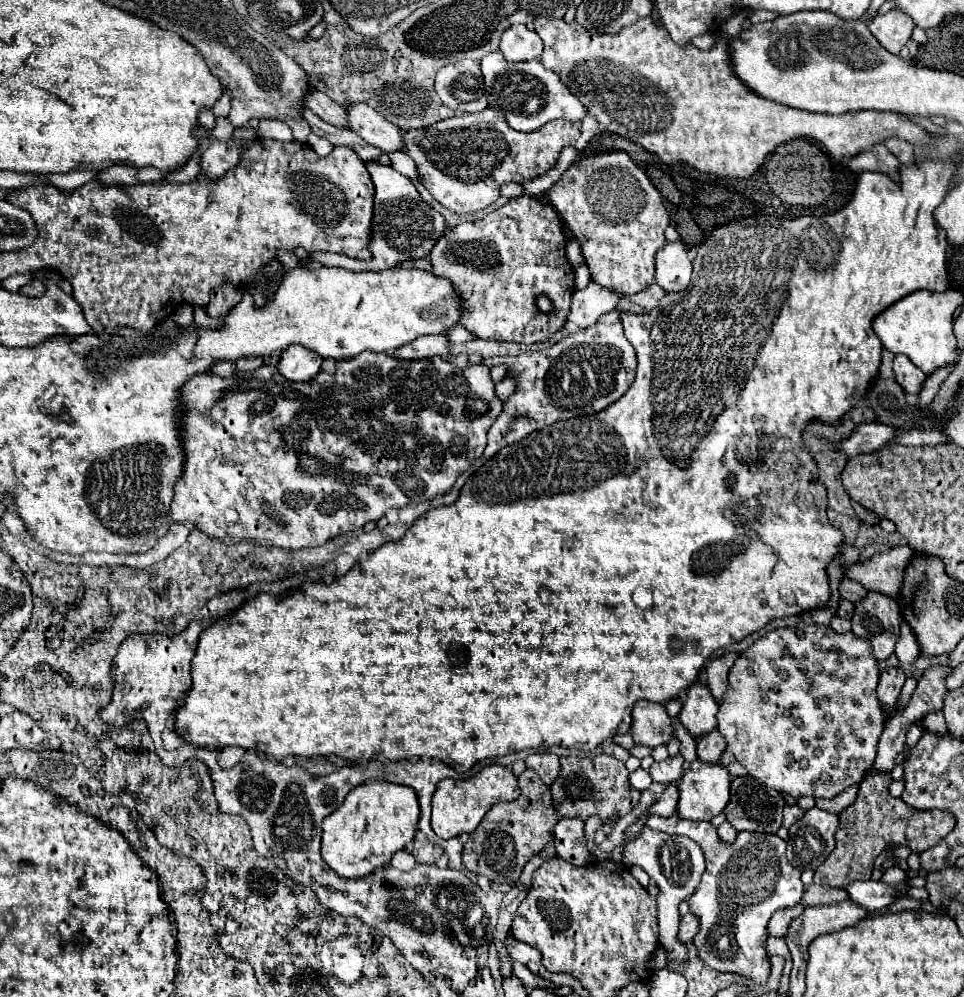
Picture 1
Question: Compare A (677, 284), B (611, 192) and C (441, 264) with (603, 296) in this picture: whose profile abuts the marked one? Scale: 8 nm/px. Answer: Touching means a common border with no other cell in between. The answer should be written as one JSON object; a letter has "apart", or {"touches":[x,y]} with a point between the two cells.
{"A":"apart","B":{"touches":[606,286]},"C":{"touches":[570,305]}}

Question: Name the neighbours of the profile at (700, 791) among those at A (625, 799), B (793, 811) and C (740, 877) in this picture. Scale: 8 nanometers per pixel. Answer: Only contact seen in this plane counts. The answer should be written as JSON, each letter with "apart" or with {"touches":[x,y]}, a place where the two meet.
{"A":"apart","B":"apart","C":{"touches":[691,820]}}

